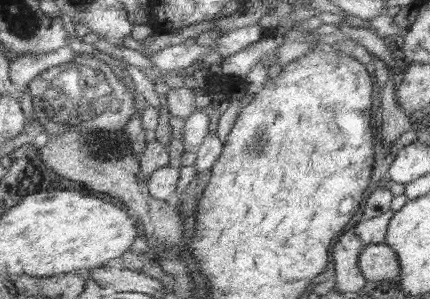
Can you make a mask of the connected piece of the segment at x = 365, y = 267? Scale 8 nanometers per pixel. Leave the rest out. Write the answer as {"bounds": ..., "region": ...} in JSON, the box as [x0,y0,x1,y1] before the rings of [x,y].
{"bounds":[360,242,402,282],"region":[[[386,242],[366,246],[360,253],[360,268],[368,282],[381,282],[399,278],[402,273],[396,250]]]}

